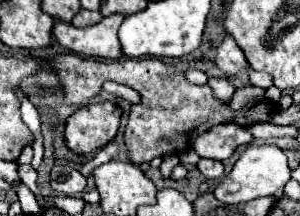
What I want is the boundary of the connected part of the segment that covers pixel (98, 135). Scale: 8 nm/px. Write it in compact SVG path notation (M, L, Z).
M113 101L81 107L65 123L65 143L77 155L99 151L115 139L119 121L121 109Z

